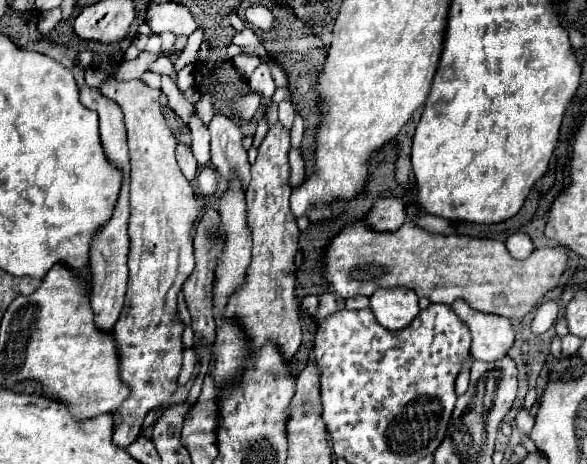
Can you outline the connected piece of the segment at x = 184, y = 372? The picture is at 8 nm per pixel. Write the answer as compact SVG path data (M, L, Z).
M186 349L182 357L182 369L178 375L178 385L186 385L192 375L194 375L194 349Z

